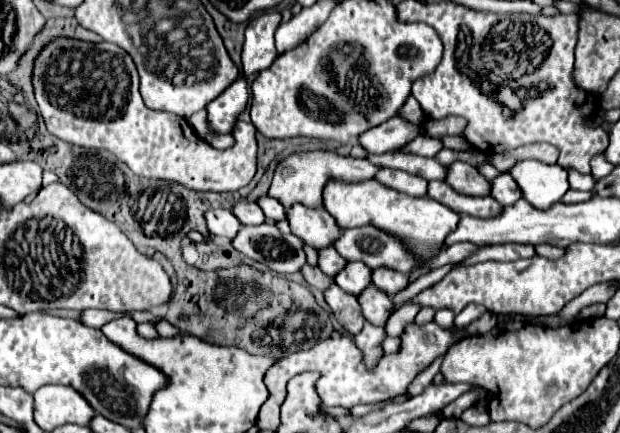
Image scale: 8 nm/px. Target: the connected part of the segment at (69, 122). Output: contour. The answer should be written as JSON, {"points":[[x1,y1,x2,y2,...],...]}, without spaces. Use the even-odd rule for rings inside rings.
{"points":[[54,38,48,42,38,58,34,60,32,70,32,86,36,94,36,102,40,106,40,114,46,122,46,128,50,134,58,136,64,142,82,146,82,148,96,148,96,150,108,150,118,160,122,160,134,174,154,180,170,180,178,182,186,188,192,188,194,192,236,192,254,178,256,174,256,128,254,124,236,122,236,128,232,132,236,144,228,150,216,150,206,140,202,140,192,126,186,126,186,122,170,112,152,110,144,104,140,92,138,92,138,72,128,56,120,46,110,42,84,42,74,38]]}

